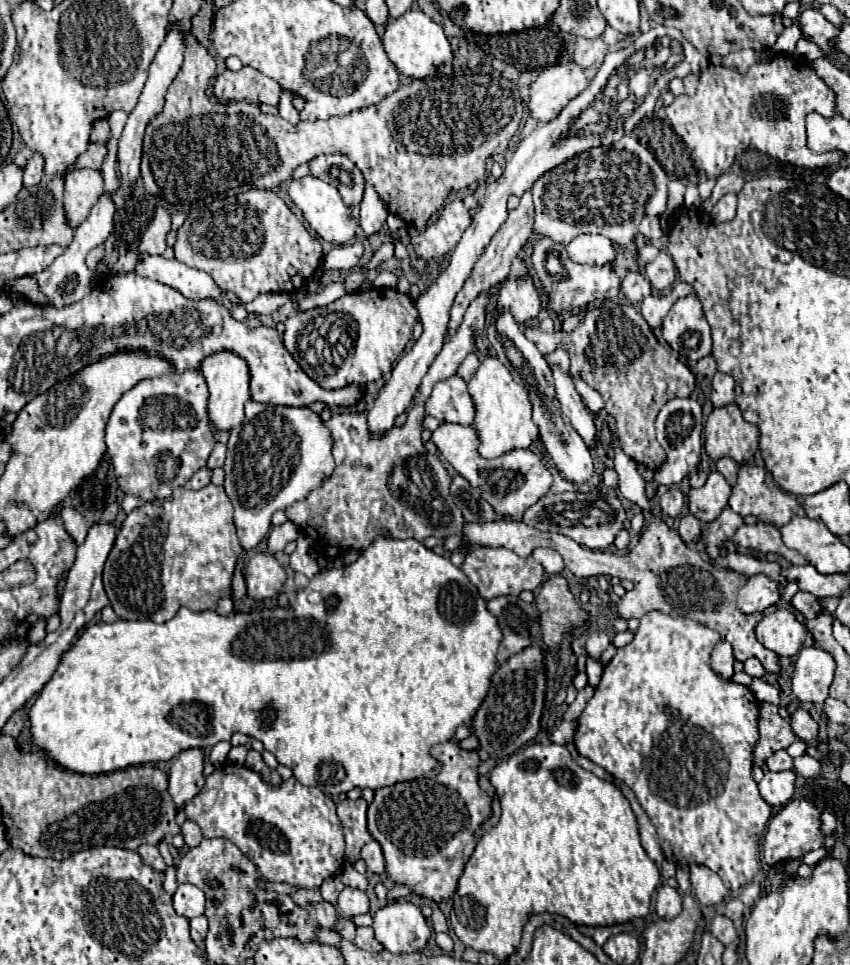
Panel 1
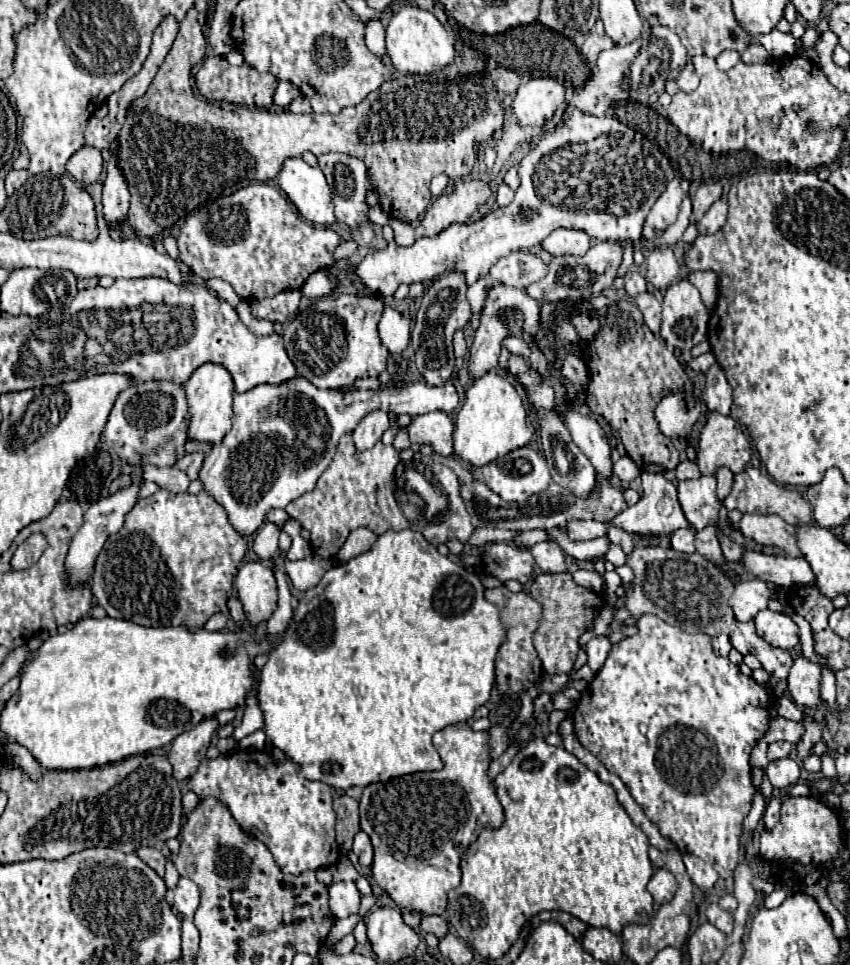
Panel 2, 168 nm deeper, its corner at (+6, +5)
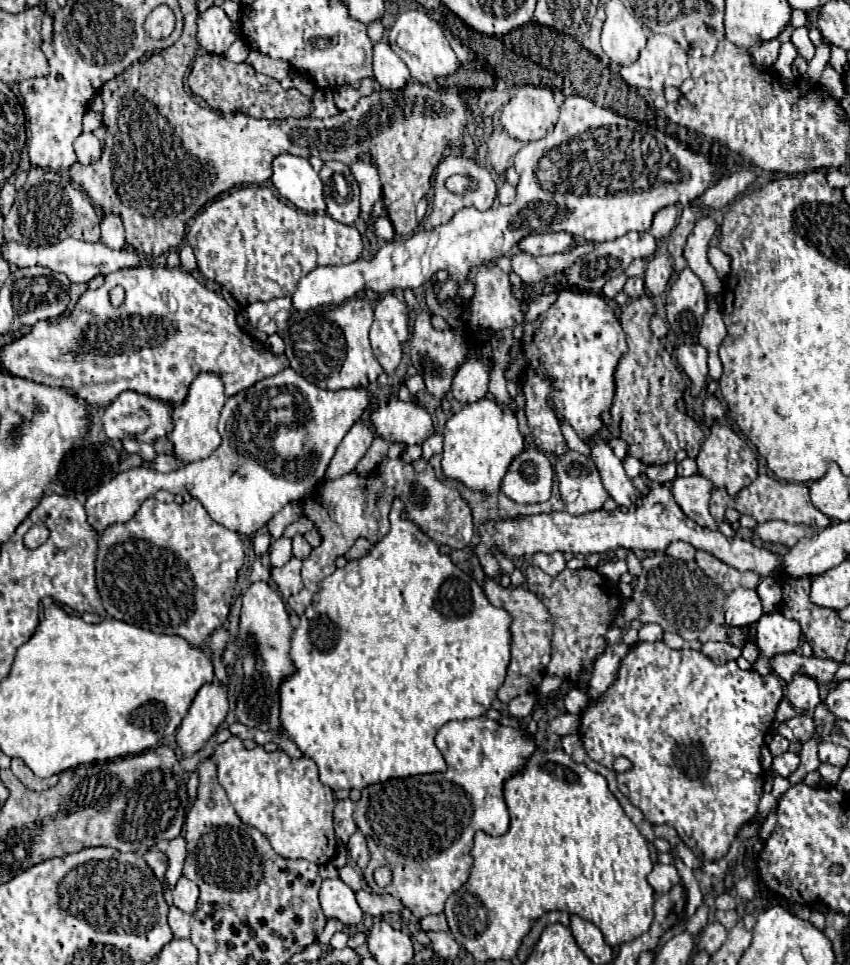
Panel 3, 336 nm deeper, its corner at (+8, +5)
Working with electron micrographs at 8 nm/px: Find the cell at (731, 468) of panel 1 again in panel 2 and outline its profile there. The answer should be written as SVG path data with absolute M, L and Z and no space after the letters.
M720 467L720 469L716 471L716 477L718 477L718 491L716 491L716 495L718 495L718 499L722 501L722 499L730 493L734 473L732 473L728 467Z

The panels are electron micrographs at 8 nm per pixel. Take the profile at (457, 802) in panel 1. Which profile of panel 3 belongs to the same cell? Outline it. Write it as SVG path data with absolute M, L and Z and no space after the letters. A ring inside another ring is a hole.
M484 715L464 721L448 721L440 727L436 735L436 745L448 763L446 773L390 779L384 783L370 785L366 793L362 791L362 799L358 801L354 811L356 825L366 835L368 849L372 855L368 867L364 869L364 881L370 885L374 893L388 893L400 899L402 905L408 907L418 919L442 913L448 895L466 883L472 871L472 839L478 829L492 836L500 836L508 831L510 813L504 801L504 781L520 773L530 755L538 749L536 739L528 737L526 729L504 727L498 721L492 721ZM382 865L388 865L394 873L392 885L384 889L380 889L372 879L372 871Z

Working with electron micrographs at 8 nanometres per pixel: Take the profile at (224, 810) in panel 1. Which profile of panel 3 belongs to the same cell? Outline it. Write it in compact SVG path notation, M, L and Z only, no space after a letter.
M232 735L226 743L218 745L212 755L218 767L218 781L226 789L230 805L234 807L236 815L250 827L256 827L264 833L276 853L286 859L306 859L316 865L328 863L336 853L336 837L332 825L332 811L334 811L334 793L328 785L320 783L318 767L312 759L292 759L282 749L274 753L266 753L262 747L246 749L242 741Z

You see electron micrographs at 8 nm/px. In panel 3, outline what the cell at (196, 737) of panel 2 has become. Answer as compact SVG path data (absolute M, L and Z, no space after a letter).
M218 679L202 685L176 733L182 755L194 755L216 733L218 725L226 719L226 715L228 687Z

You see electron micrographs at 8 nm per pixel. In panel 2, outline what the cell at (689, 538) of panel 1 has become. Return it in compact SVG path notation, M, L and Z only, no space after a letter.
M678 529L670 537L670 545L674 551L694 553L694 529Z

